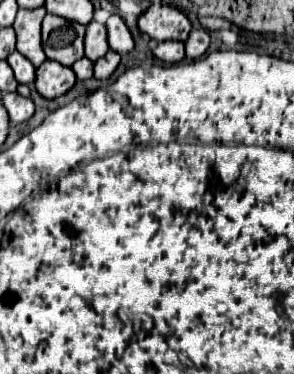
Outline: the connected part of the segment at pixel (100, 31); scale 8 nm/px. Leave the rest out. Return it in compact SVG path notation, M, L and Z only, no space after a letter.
M90 22L86 26L86 40L84 40L84 46L86 46L86 58L96 62L98 58L102 58L110 46L106 42L106 28L104 24L98 24L98 22Z

